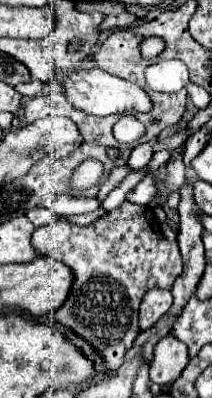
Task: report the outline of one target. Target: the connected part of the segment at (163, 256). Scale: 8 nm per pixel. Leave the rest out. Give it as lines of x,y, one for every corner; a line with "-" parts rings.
127,201
87,227
67,221
35,227
31,243
37,255
57,259
73,273
73,285
65,303
47,317
93,345
109,373
121,365
125,351
139,335
137,313
143,295
149,289
172,289
175,279
183,273
177,241
165,239
149,207

